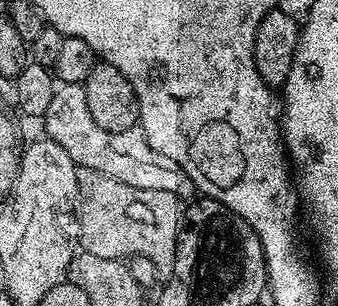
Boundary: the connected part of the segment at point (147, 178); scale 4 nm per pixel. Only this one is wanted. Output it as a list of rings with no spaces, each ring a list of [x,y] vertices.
[[[58,82],[54,86],[51,105],[47,105],[47,113],[43,116],[44,123],[44,134],[55,141],[55,145],[67,149],[67,157],[78,167],[95,169],[107,177],[115,177],[115,181],[123,181],[123,185],[135,185],[139,189],[170,191],[182,197],[194,194],[191,177],[187,177],[185,170],[171,161],[171,157],[155,153],[140,126],[119,133],[99,129],[95,117],[91,117],[91,109],[87,109],[85,89],[80,83]]]

